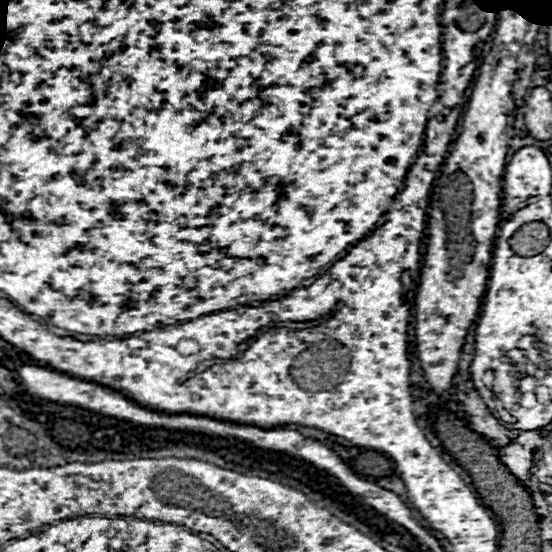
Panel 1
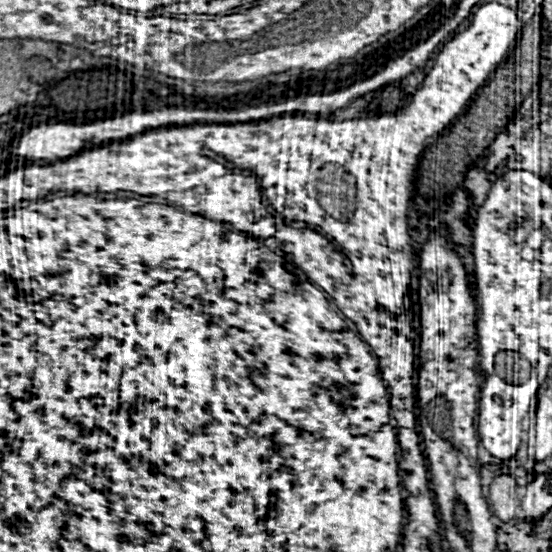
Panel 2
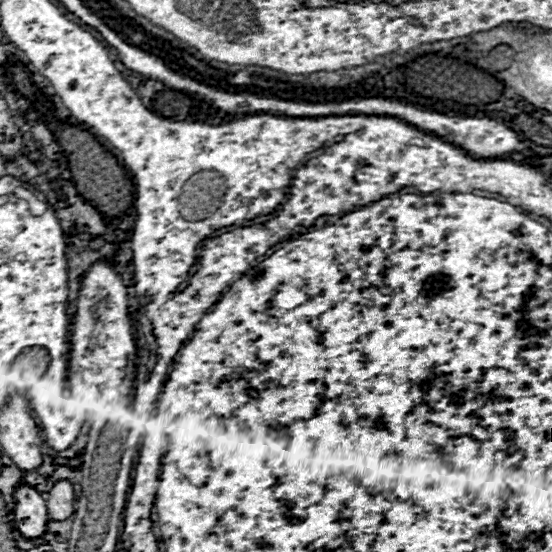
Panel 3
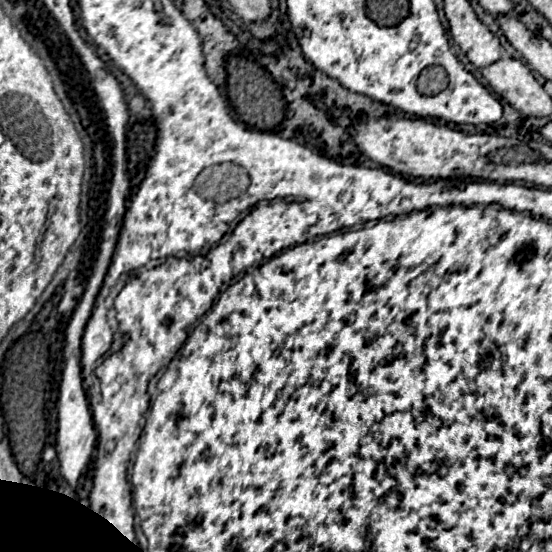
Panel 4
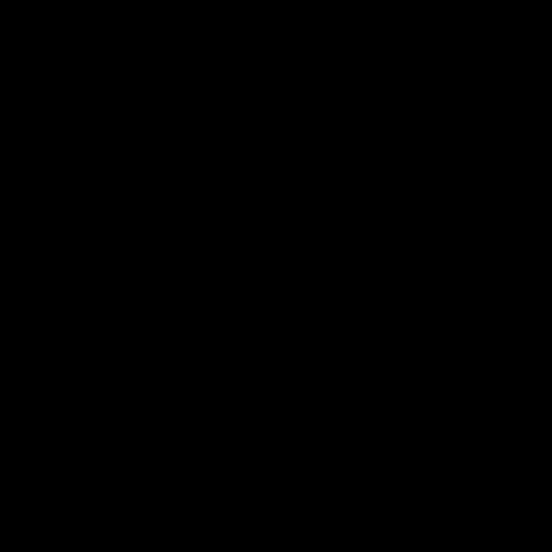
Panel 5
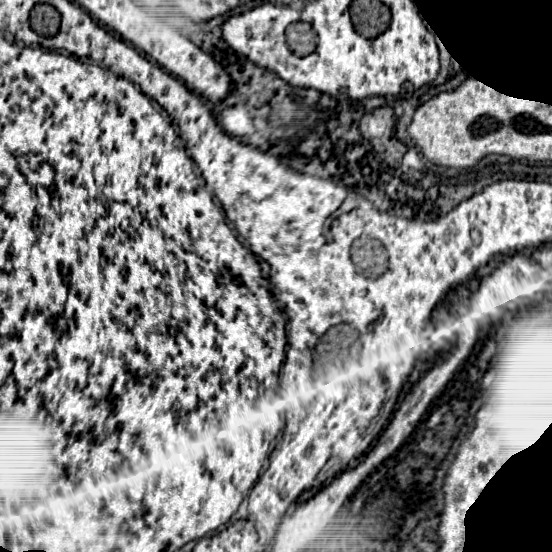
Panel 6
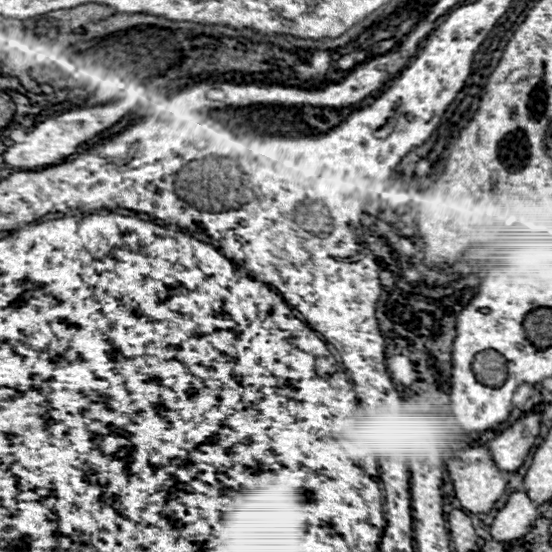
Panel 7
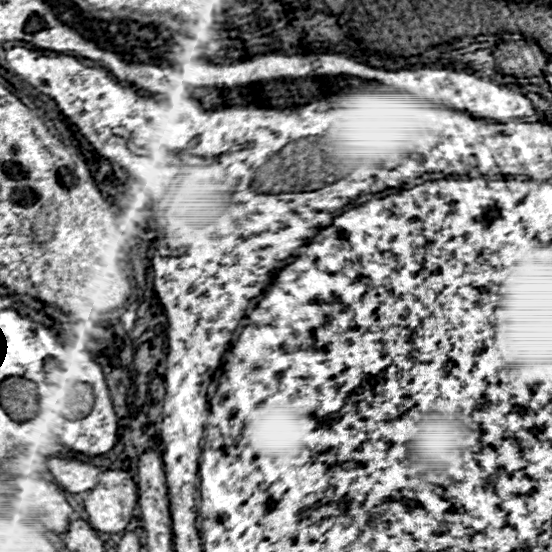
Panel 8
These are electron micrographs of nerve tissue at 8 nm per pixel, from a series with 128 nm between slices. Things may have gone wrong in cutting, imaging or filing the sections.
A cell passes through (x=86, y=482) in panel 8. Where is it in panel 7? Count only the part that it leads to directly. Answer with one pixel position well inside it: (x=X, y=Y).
(x=508, y=452)

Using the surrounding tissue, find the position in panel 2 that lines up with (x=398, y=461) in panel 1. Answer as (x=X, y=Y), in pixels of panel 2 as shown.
(x=421, y=105)

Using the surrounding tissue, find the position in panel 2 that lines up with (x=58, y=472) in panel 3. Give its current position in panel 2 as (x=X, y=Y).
(x=501, y=477)

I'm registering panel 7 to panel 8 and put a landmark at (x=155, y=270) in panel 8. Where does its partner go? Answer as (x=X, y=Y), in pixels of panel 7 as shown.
(x=371, y=270)

